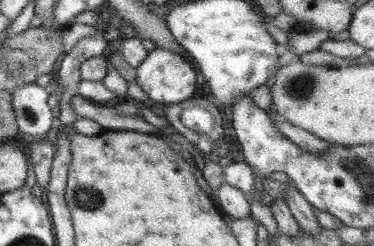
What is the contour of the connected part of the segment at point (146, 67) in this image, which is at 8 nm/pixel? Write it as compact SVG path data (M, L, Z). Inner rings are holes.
M153 49L147 53L142 63L135 68L135 84L149 97L152 104L173 105L192 98L197 87L197 73L181 55L176 55L167 49Z

